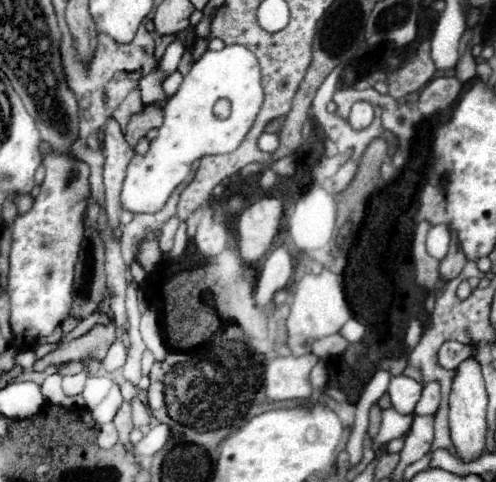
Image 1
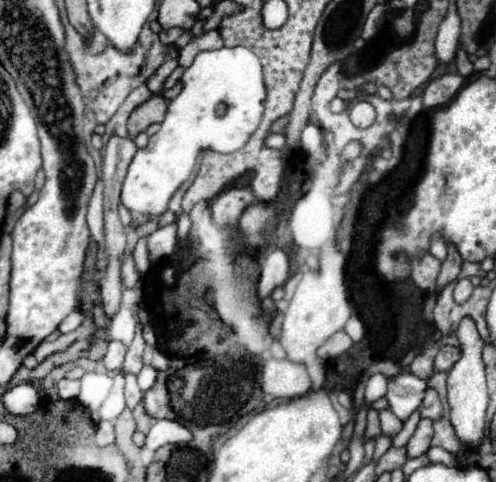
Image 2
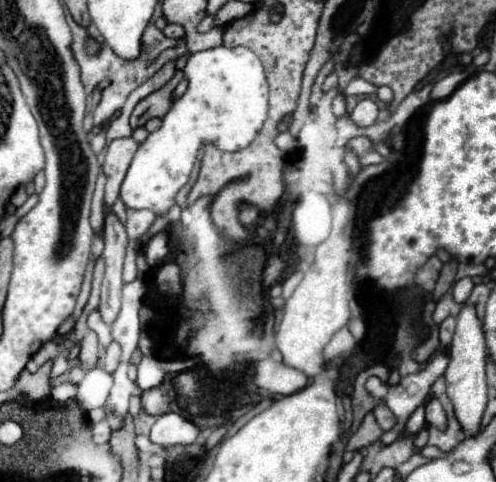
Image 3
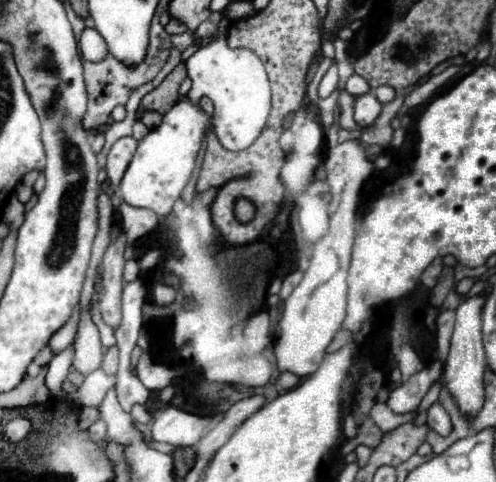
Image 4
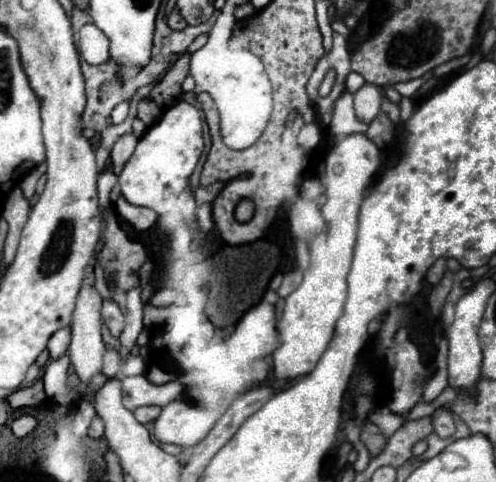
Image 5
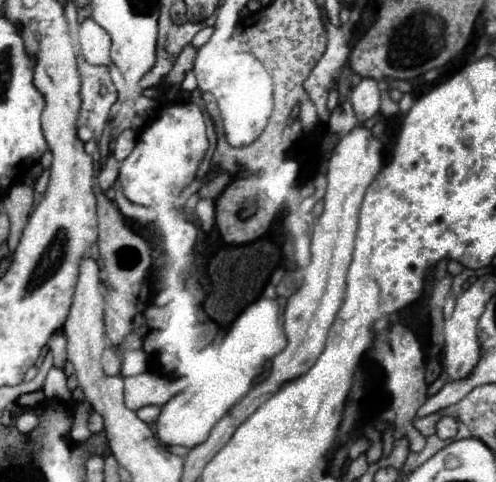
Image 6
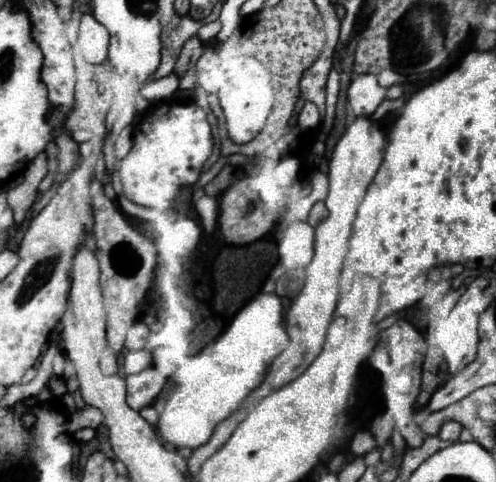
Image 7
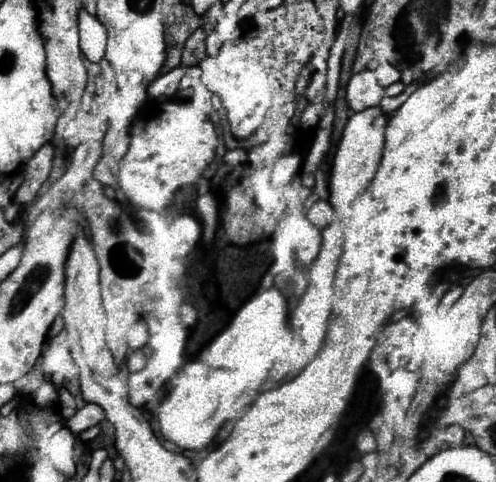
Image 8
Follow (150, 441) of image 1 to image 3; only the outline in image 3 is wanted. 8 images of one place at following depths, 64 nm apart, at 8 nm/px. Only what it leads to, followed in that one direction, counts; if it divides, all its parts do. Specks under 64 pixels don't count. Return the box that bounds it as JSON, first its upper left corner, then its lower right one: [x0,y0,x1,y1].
[150,412,200,446]

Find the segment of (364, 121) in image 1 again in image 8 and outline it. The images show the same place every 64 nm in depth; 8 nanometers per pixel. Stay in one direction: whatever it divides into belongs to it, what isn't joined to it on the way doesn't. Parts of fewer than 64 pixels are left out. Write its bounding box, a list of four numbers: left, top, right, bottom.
[346,70,384,112]

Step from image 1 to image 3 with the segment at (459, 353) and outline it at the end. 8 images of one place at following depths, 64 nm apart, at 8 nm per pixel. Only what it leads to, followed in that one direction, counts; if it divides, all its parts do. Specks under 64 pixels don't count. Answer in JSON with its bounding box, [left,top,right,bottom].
[380,352,448,446]

